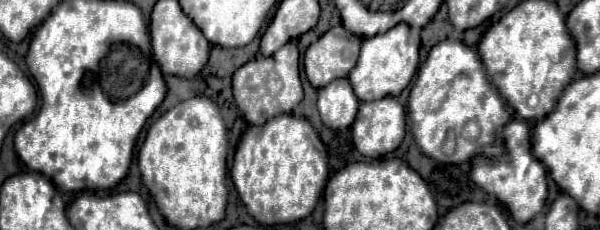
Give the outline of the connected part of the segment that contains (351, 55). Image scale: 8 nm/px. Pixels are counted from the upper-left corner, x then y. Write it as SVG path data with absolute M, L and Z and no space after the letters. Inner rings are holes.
M343 26L331 28L305 52L305 74L315 88L345 78L359 56L361 38L347 32Z

